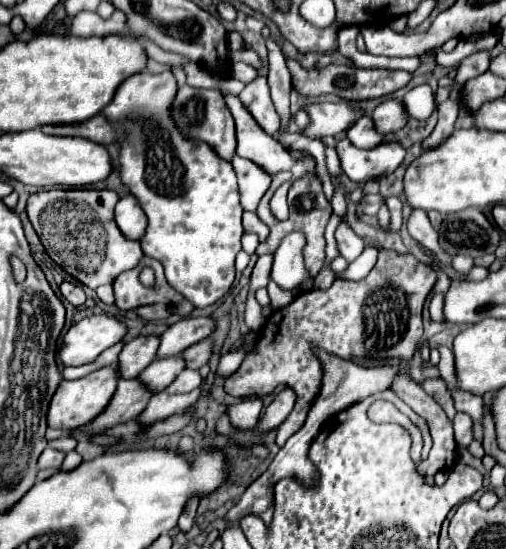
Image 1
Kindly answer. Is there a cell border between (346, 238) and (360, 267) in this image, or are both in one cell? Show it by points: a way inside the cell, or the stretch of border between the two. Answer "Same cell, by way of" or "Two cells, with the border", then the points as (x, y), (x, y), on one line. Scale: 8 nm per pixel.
Two cells, with the border (349, 263), (352, 263), (354, 262), (354, 260), (356, 260), (356, 258), (359, 258), (362, 255), (362, 252), (365, 250), (365, 248)

